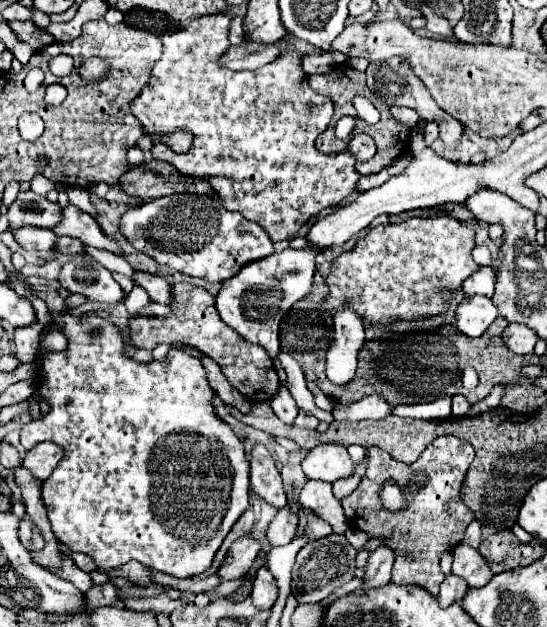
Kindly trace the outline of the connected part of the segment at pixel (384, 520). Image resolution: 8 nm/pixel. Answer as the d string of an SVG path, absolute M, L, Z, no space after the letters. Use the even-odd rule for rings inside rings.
M437 437L417 461L405 465L395 461L383 449L369 447L369 467L363 475L359 487L345 499L341 505L345 509L347 521L355 525L355 529L365 531L369 537L387 537L389 547L397 551L393 577L391 581L397 585L421 585L429 593L437 595L439 585L445 575L439 569L439 557L445 551L451 551L455 545L463 541L467 525L475 519L471 509L463 503L459 491L465 481L467 469L475 459L475 449L469 441L459 437ZM385 479L393 479L401 485L407 495L409 507L403 513L389 513L377 503L377 491Z

